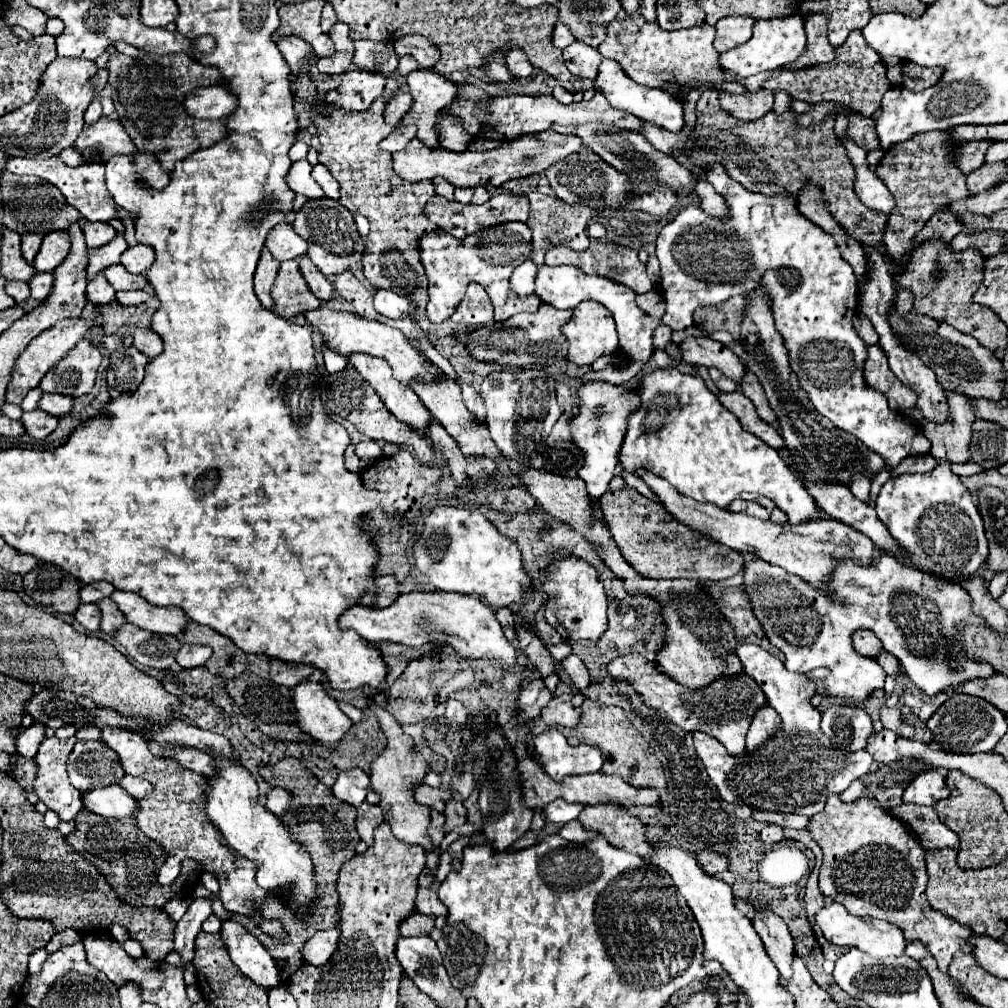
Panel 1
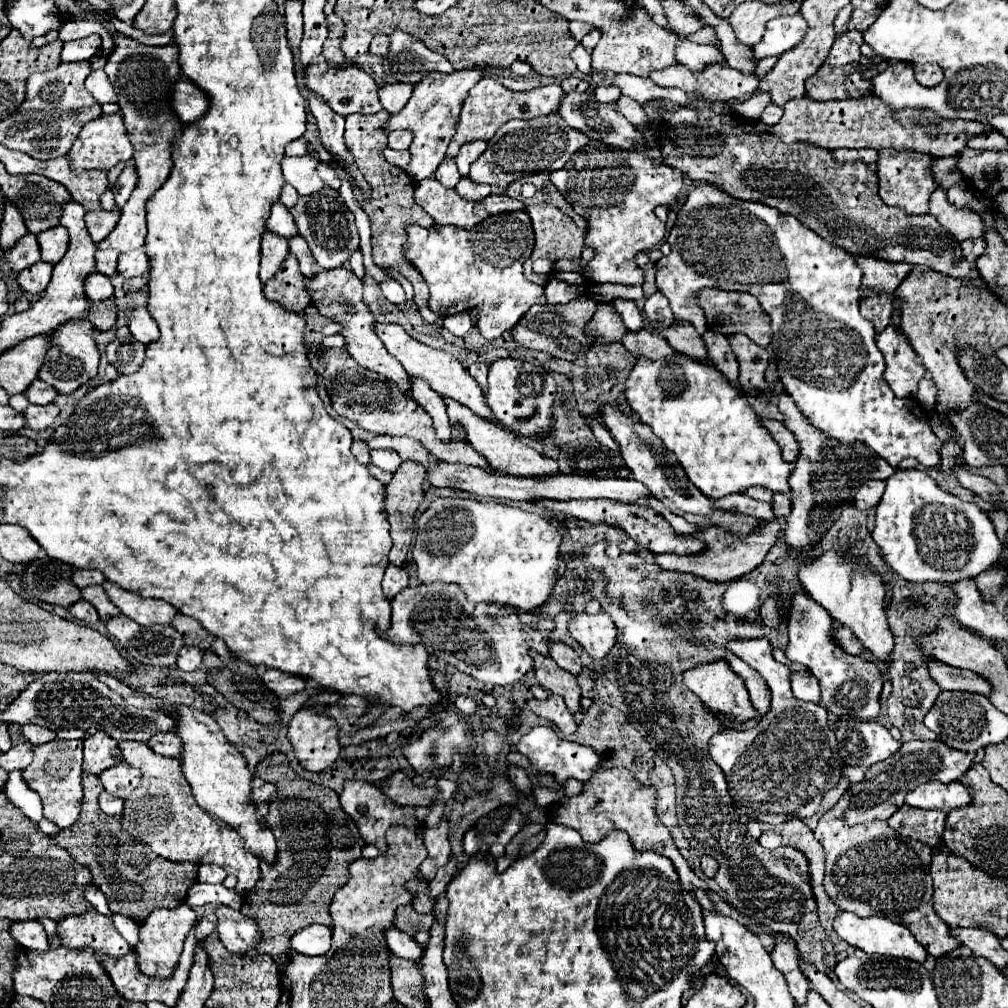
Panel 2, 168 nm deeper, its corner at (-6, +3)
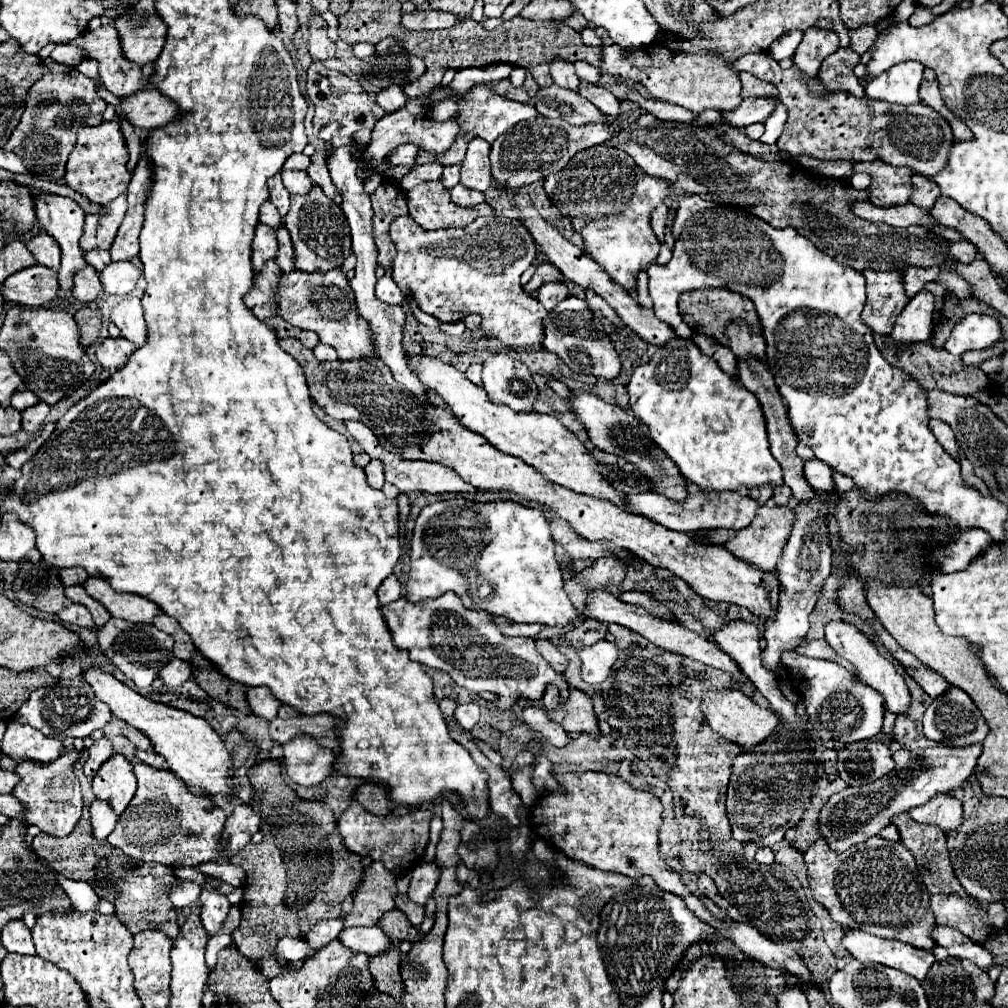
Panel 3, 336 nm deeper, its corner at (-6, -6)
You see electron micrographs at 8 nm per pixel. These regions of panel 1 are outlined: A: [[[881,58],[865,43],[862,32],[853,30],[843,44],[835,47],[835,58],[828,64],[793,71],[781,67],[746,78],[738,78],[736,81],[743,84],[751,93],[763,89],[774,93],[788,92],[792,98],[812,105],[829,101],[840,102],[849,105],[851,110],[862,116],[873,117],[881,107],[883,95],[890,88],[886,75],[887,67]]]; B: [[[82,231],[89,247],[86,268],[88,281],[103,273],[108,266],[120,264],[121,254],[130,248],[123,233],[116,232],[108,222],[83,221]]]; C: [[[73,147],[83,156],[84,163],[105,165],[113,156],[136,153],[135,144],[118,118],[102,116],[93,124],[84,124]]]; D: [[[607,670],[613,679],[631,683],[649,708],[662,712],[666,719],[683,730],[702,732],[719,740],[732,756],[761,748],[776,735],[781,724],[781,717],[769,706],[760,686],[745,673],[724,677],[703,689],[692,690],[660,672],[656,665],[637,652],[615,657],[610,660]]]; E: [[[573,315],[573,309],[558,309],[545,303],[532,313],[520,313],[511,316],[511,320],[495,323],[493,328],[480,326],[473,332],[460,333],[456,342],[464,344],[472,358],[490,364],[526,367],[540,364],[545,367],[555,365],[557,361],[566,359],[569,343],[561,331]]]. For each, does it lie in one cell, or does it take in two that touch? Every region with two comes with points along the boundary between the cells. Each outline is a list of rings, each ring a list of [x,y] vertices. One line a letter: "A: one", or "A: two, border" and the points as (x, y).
A: one
B: two, border (117, 232), (111, 241), (89, 249)
C: one
D: two, border (766, 703), (752, 716), (745, 736), (746, 750)
E: one

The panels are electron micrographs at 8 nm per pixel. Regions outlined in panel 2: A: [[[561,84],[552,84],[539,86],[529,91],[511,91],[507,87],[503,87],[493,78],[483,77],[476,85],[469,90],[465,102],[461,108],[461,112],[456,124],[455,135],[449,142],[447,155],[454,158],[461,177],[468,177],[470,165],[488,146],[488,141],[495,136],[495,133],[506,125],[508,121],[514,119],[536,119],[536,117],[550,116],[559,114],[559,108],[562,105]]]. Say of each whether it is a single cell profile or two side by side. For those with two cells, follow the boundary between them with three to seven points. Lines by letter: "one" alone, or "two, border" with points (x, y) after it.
A: two, border (487, 142), (480, 139), (466, 142), (458, 150), (455, 157)

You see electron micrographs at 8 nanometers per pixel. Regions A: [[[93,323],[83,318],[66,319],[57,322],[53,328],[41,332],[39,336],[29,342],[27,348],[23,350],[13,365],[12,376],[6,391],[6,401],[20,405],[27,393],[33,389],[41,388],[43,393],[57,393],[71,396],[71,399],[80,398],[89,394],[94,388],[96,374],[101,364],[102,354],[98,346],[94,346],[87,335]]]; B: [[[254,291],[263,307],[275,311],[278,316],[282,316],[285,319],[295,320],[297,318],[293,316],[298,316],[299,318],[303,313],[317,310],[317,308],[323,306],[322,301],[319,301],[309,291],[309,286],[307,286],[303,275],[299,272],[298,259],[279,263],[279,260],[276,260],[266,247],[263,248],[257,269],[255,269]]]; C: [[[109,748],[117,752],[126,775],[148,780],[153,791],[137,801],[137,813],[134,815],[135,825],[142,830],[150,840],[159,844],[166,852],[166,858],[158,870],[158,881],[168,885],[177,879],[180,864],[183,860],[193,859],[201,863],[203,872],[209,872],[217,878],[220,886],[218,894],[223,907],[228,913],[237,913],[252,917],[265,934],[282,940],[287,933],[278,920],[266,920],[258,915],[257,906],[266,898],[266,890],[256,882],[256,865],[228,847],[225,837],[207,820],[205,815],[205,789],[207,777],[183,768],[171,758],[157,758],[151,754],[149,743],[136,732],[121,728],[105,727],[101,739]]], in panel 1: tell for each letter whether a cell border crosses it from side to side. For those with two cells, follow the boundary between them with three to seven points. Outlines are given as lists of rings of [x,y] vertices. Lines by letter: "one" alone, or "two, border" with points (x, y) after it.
A: two, border (86, 337), (83, 337), (53, 365), (42, 376), (38, 385)
B: two, border (280, 263), (269, 292), (273, 310)
C: one

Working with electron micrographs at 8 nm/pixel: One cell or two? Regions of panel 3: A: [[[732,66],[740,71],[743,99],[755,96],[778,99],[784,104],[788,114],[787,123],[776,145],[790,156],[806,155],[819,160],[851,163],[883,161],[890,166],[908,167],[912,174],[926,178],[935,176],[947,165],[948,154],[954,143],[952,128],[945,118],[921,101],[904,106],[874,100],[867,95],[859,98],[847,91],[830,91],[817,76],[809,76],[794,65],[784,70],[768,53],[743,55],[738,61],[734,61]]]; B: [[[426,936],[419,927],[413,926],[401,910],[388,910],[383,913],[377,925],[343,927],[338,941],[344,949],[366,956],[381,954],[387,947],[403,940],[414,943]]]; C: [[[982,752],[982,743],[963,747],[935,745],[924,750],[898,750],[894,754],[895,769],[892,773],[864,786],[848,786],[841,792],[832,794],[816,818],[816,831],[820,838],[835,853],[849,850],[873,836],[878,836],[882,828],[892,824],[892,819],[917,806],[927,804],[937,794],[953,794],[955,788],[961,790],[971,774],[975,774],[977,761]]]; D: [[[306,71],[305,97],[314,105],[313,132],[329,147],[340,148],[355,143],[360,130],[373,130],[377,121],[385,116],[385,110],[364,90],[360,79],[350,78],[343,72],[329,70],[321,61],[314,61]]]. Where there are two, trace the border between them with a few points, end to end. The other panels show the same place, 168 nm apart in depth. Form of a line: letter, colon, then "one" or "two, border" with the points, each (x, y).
A: two, border (740, 71), (750, 72), (760, 79), (768, 81), (777, 90), (778, 98)
B: two, border (375, 925), (385, 934), (394, 943)
C: one
D: one

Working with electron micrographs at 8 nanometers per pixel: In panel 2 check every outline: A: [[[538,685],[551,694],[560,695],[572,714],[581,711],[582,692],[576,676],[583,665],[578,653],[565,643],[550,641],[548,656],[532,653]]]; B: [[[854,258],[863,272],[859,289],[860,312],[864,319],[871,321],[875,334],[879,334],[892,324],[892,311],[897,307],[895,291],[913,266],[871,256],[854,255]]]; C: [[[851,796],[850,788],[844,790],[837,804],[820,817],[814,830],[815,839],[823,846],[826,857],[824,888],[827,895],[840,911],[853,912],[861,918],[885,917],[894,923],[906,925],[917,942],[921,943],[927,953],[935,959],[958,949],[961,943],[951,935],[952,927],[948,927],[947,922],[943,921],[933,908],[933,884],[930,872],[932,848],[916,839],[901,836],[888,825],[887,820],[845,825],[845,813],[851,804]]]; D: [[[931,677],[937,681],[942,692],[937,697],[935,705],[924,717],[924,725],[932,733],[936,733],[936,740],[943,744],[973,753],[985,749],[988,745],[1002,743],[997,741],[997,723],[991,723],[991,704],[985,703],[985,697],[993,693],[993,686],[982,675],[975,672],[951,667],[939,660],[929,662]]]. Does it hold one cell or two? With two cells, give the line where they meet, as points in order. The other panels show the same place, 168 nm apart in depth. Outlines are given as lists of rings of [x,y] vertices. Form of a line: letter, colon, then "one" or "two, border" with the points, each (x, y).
A: two, border (548, 656), (562, 668), (575, 676)
B: two, border (893, 294), (872, 292), (860, 298)
C: one
D: two, border (942, 690), (971, 691), (985, 696)

